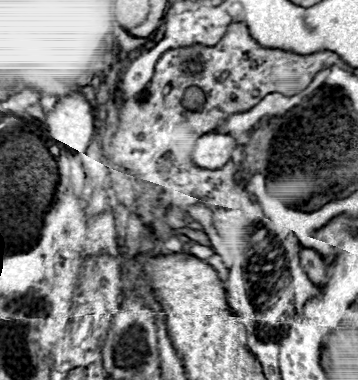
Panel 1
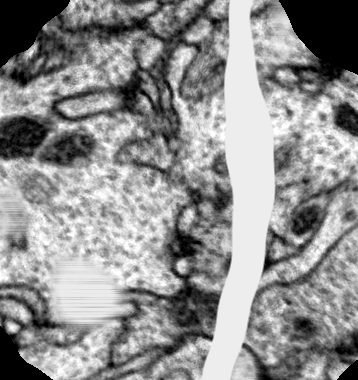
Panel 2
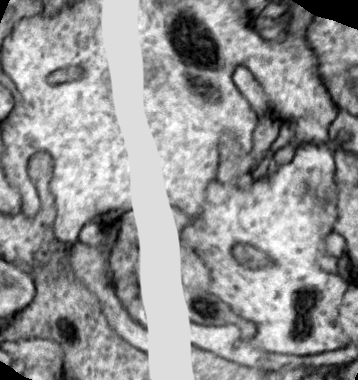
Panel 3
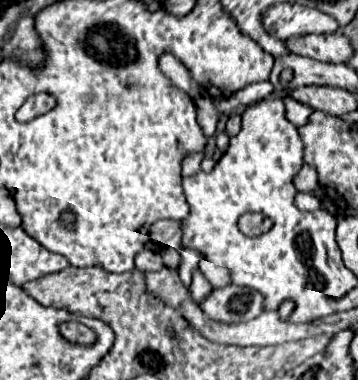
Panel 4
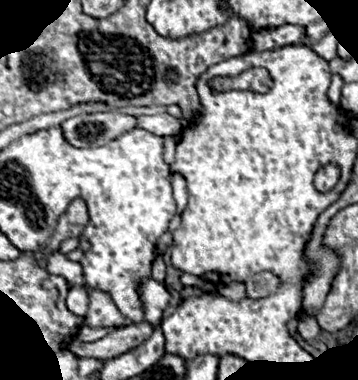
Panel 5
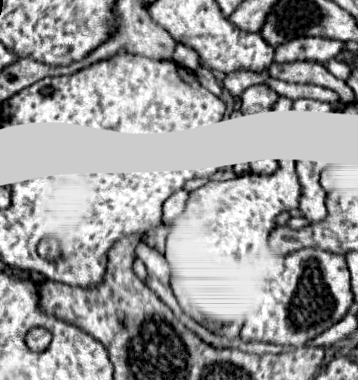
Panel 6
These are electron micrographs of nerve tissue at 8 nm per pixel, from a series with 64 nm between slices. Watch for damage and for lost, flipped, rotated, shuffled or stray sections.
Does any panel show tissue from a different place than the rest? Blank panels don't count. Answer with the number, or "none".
1

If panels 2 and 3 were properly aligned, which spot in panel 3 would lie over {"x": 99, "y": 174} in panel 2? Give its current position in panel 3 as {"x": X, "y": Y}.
{"x": 192, "y": 118}

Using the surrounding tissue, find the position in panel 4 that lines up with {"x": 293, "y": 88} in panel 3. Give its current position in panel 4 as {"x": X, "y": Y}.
{"x": 225, "y": 55}

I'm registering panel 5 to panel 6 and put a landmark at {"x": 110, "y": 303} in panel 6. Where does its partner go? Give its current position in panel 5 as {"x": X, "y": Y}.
{"x": 187, "y": 76}

